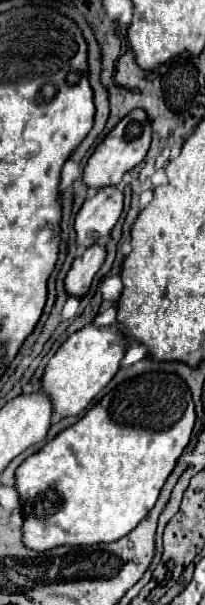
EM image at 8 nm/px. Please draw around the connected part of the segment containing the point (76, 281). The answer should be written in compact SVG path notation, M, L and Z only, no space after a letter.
M102 244L90 246L80 258L76 258L72 262L72 268L68 270L68 274L64 278L66 294L76 296L76 298L86 296L90 290L92 278L100 270L104 258L106 258L106 248Z

